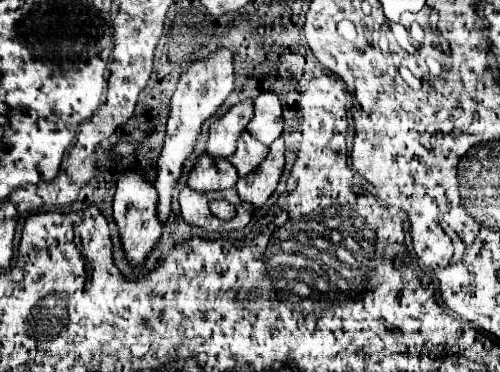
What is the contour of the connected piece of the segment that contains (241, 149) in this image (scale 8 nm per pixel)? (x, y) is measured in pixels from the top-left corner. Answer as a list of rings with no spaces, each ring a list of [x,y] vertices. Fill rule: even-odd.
[[[243,131],[237,141],[237,149],[235,149],[233,157],[229,157],[229,161],[237,169],[239,177],[245,177],[253,169],[257,169],[257,165],[265,159],[265,153],[269,153],[269,147],[261,145],[247,131]]]

